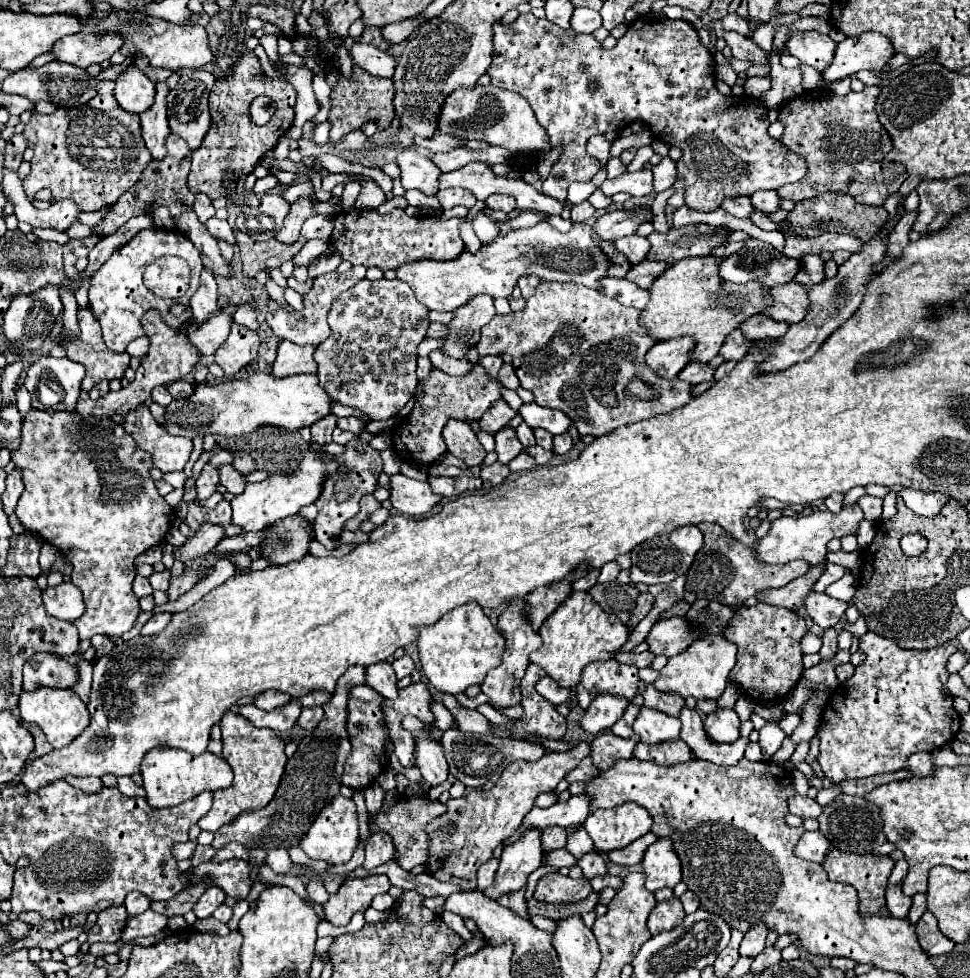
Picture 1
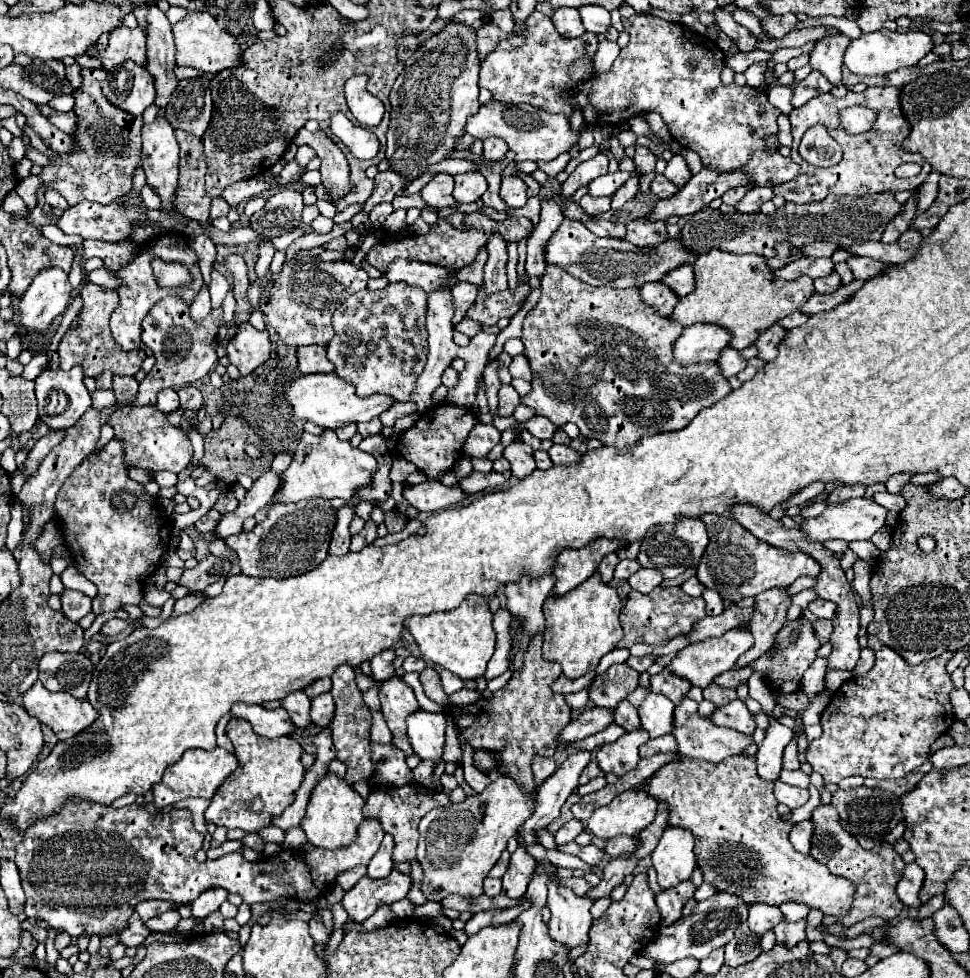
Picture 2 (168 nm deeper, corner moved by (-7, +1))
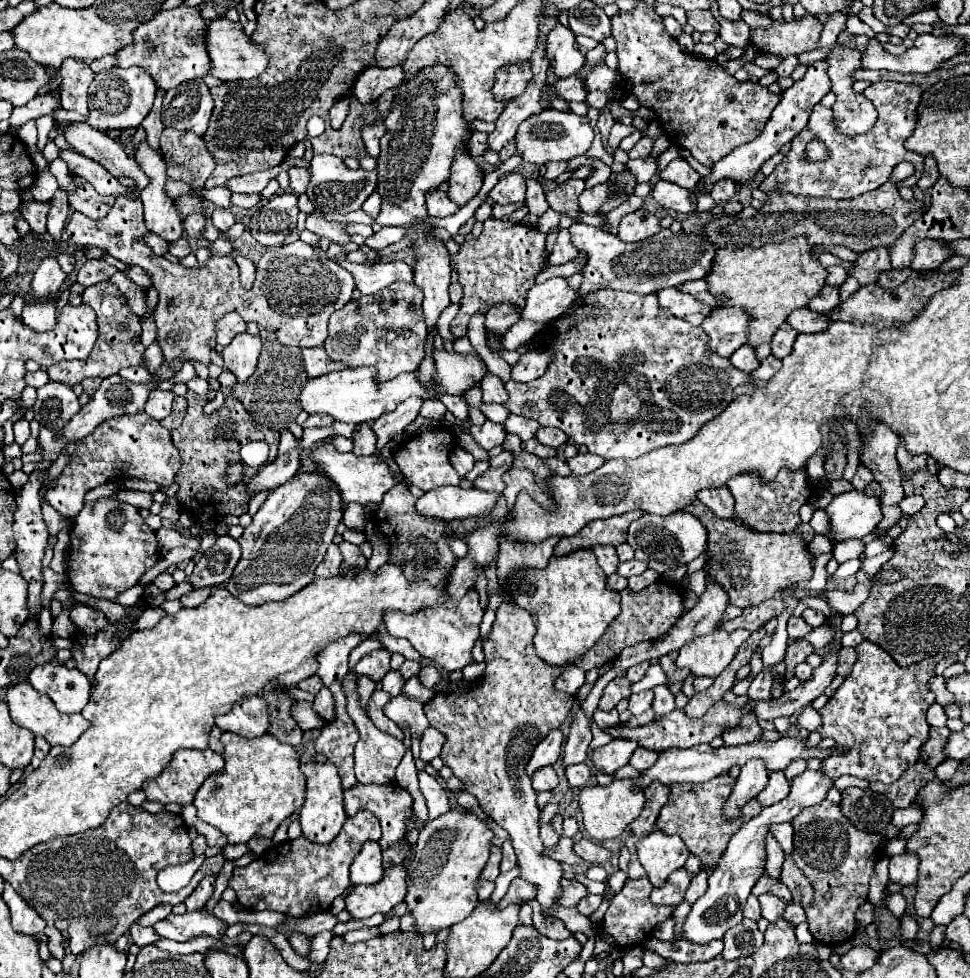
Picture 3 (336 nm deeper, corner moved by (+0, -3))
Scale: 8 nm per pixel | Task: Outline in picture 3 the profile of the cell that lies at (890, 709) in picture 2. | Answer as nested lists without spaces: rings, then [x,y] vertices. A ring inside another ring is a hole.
[[[869,641],[857,645],[855,653],[857,661],[849,677],[827,705],[819,709],[823,717],[821,737],[831,737],[837,745],[849,749],[847,755],[831,755],[825,759],[823,771],[829,771],[833,779],[857,775],[867,781],[891,785],[917,761],[919,749],[929,737],[925,713],[935,703],[935,695],[929,691],[927,681],[933,677],[937,657],[927,657],[911,667],[899,667],[885,649]]]

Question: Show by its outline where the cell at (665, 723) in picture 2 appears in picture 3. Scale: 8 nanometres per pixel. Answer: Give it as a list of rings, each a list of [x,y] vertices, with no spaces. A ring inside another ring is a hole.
[[[641,691],[641,693],[631,693],[629,697],[629,711],[633,715],[641,715],[647,711],[653,703],[653,691]]]

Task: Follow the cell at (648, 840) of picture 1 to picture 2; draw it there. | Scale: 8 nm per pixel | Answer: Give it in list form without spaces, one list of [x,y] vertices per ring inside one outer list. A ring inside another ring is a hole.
[[[628,835],[620,837],[620,839],[610,839],[604,847],[604,851],[610,855],[610,857],[628,857],[632,855],[636,849],[640,847],[640,839],[632,839]]]

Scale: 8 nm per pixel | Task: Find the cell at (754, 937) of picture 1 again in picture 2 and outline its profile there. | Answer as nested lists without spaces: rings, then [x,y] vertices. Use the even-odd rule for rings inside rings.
[[[752,905],[750,915],[748,915],[748,925],[754,935],[764,935],[766,931],[774,929],[782,919],[784,919],[784,915],[778,907]]]

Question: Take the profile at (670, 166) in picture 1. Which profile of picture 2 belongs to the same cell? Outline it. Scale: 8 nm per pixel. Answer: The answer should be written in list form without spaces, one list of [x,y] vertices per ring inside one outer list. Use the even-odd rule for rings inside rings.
[[[674,155],[674,157],[668,161],[668,167],[666,167],[666,171],[664,171],[664,177],[666,177],[668,181],[672,181],[678,189],[684,187],[684,183],[686,183],[692,175],[690,175],[690,171],[688,171],[686,161],[684,161],[682,155]]]

